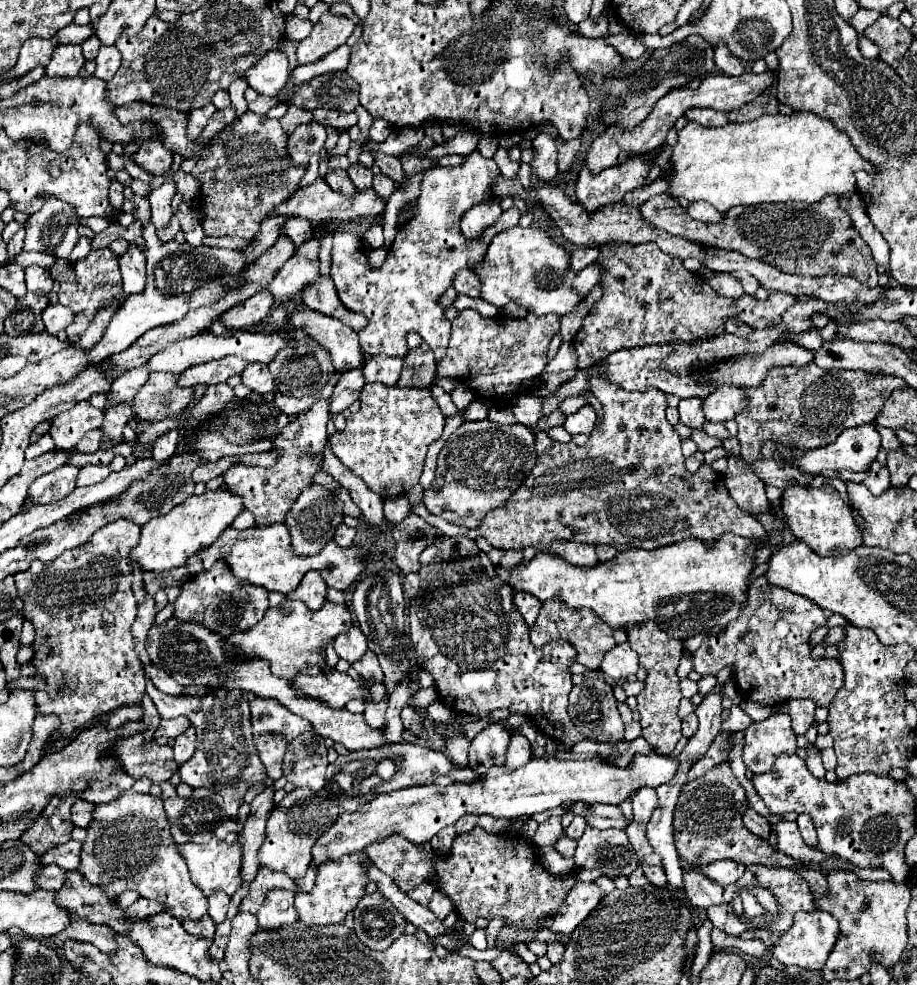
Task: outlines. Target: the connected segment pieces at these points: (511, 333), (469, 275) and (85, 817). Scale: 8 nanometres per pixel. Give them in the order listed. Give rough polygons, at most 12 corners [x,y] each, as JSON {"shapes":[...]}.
{"shapes":[[[559,315],[453,320],[437,377],[501,407],[547,365]],[[469,269],[455,275],[461,295],[479,297],[479,279]],[[75,801],[71,823],[89,827],[93,807],[85,801]]]}

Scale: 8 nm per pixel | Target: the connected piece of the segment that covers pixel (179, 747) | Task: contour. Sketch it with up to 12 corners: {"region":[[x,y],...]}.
{"region":[[195,729],[175,739],[173,751],[177,765],[189,761],[195,753]]}

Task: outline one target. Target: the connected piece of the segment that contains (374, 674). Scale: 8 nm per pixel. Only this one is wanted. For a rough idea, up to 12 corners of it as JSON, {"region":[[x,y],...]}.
{"region":[[367,651],[351,665],[365,679],[381,681],[377,655]]}

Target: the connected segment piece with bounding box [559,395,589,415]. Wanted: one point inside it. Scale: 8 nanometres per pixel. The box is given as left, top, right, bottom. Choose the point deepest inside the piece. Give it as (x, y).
(573, 404)

